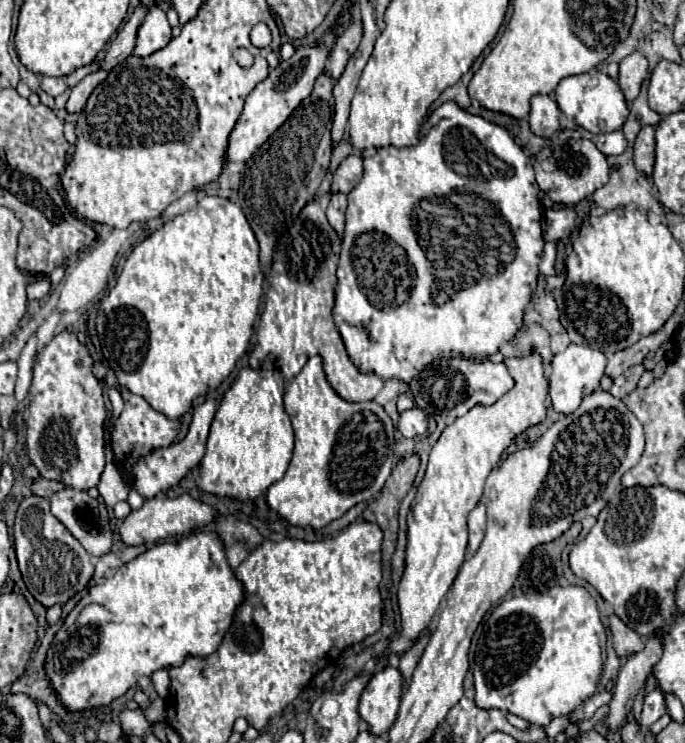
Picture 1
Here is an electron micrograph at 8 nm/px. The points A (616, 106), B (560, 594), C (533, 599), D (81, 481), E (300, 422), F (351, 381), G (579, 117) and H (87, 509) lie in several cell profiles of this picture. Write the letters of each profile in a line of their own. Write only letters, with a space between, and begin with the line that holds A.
A G
B C
D
E
F
H

